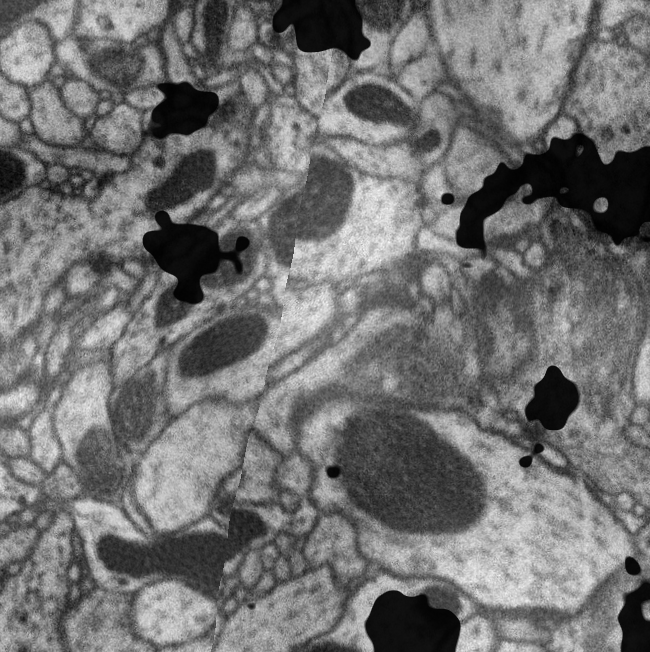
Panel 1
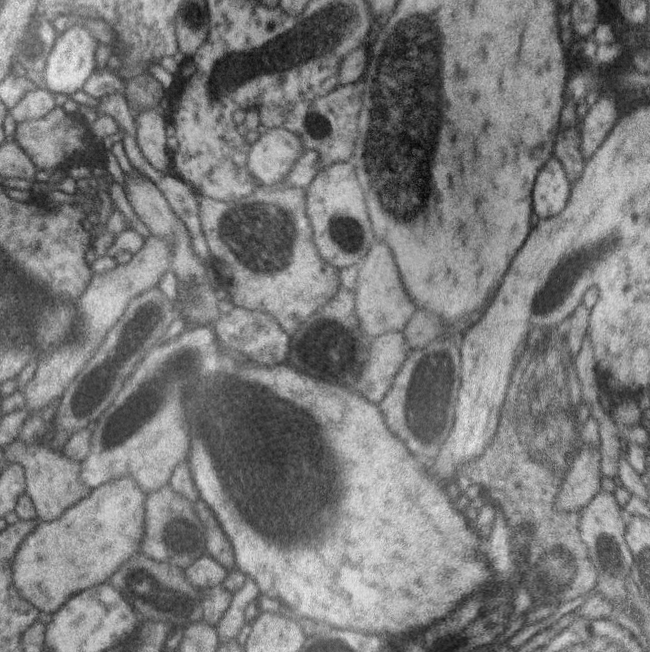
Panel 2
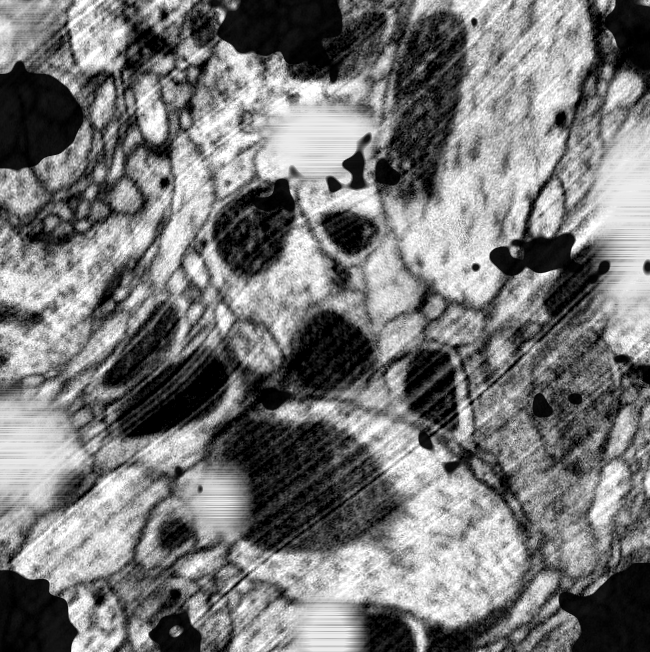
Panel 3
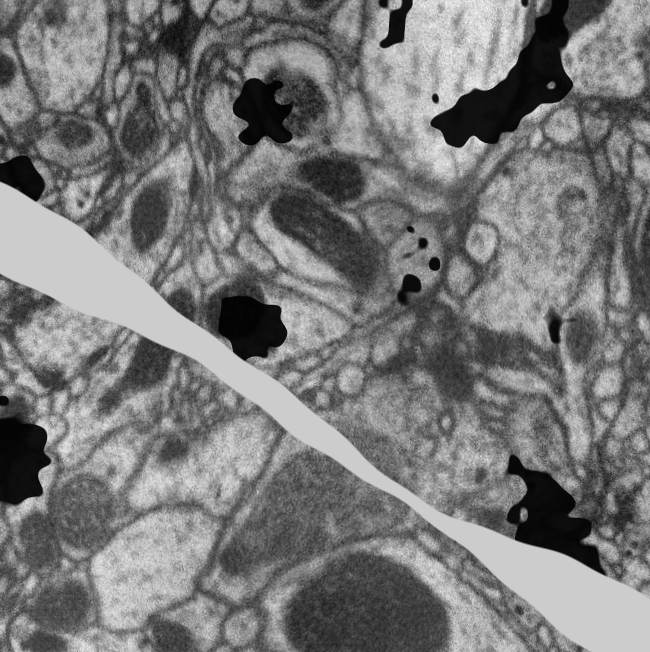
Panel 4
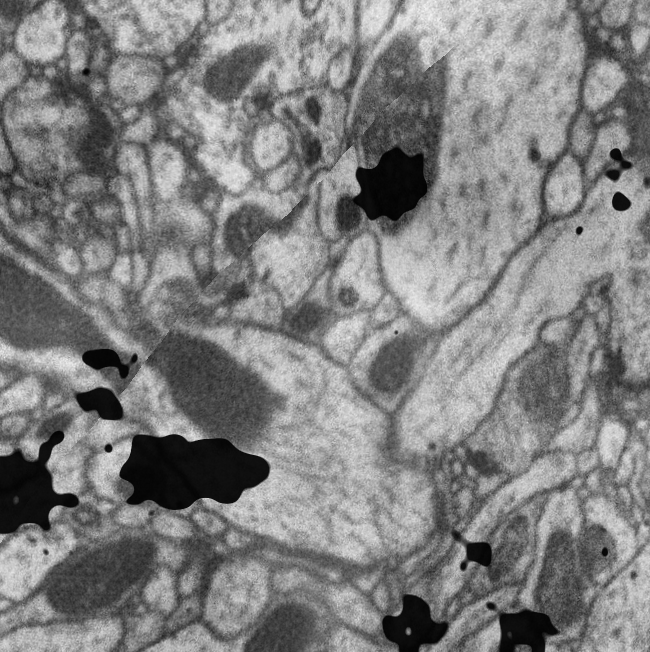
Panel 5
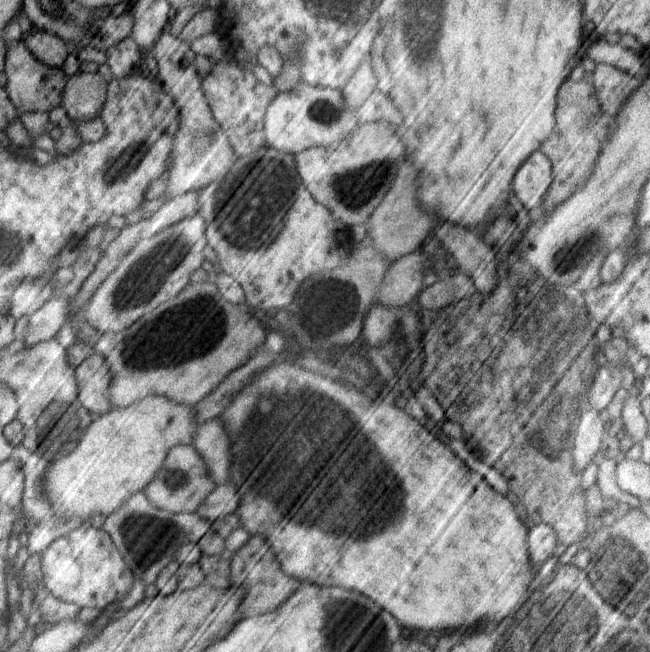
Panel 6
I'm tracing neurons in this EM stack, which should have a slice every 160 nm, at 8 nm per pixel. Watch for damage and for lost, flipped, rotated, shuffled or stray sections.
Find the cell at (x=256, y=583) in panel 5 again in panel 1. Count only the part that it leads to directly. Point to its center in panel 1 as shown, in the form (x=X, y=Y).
(x=334, y=543)

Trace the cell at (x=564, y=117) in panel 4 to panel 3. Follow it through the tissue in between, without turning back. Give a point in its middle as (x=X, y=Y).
(x=626, y=89)

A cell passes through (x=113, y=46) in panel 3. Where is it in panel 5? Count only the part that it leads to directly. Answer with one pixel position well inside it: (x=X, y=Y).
(x=40, y=38)

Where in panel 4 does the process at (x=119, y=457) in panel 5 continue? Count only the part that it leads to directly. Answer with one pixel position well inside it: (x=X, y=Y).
(x=182, y=640)

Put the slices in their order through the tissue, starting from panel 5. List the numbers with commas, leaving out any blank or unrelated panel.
5, 2, 3, 6, 1, 4

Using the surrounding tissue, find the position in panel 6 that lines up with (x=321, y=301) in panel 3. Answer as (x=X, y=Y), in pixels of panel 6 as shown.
(x=307, y=266)

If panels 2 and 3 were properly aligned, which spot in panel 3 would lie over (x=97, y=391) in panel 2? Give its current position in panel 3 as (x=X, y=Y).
(x=101, y=394)

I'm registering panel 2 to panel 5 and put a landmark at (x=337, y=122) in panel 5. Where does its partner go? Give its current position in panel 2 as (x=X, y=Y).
(x=334, y=123)

